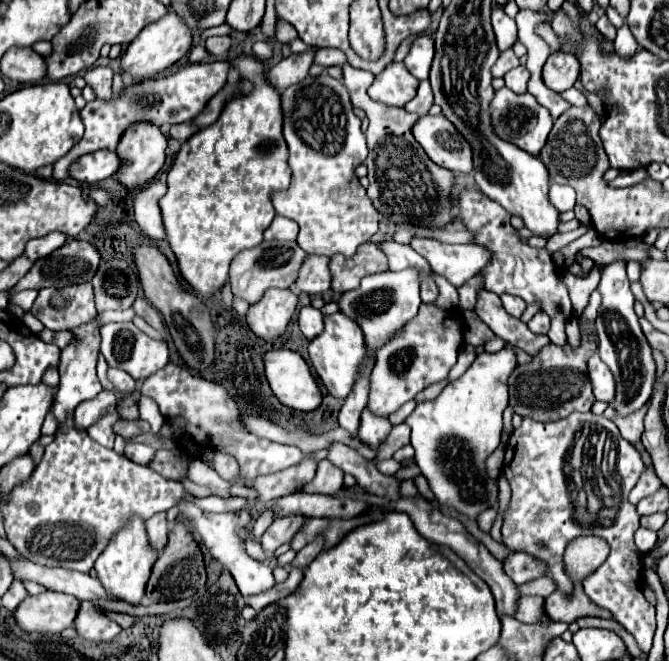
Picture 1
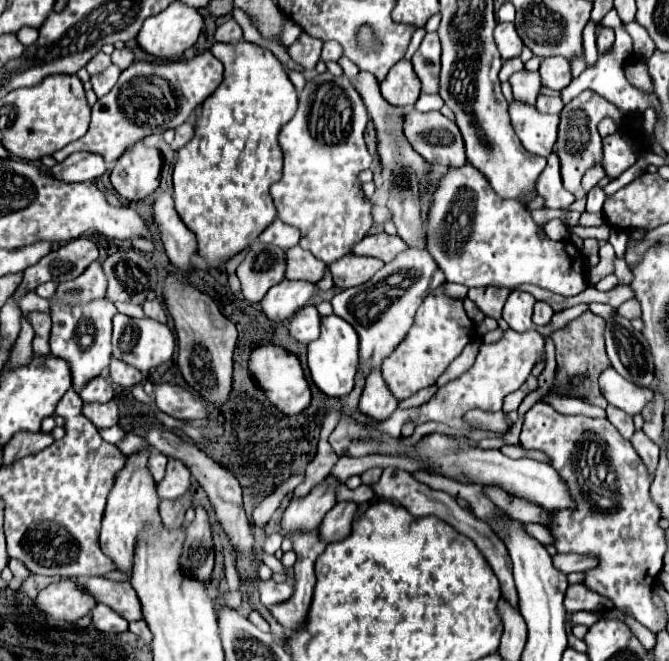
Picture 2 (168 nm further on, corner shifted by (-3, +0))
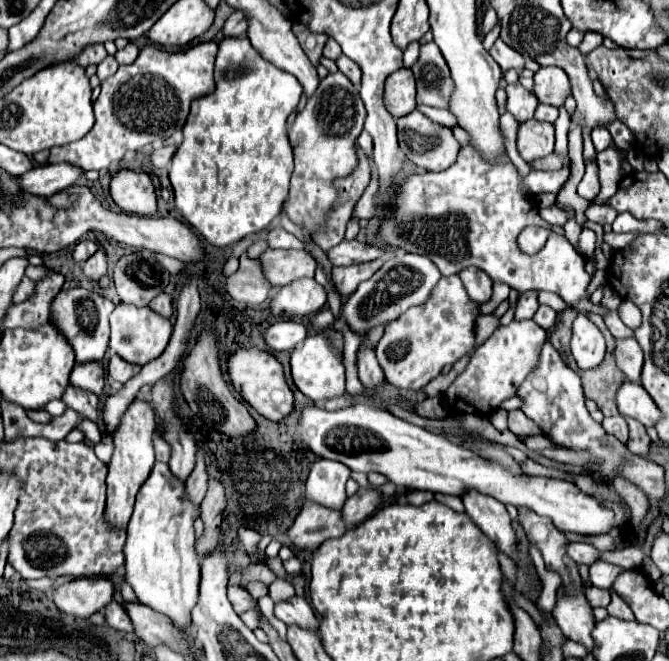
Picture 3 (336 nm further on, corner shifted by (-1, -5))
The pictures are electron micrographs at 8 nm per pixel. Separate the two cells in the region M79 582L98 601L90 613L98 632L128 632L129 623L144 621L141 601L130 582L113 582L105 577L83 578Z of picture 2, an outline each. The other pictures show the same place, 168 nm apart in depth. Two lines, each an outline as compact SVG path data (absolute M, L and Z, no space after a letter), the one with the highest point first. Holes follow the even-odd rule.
M90 577L79 580L98 603L110 606L127 622L144 621L141 601L130 582L113 582L105 577Z
M98 603L91 610L90 615L92 616L92 625L98 632L106 634L128 632L129 622L112 610L110 606Z

